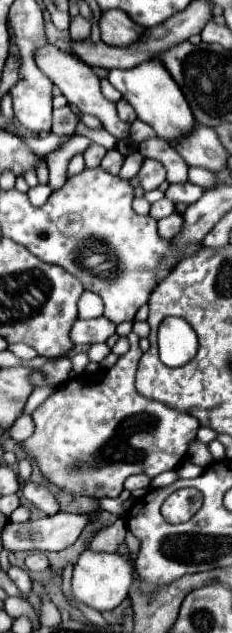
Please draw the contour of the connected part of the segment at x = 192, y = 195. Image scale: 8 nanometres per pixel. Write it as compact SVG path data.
M170 184L170 188L166 190L166 198L172 202L172 204L194 204L198 202L198 198L204 194L204 188L196 186L196 184Z

